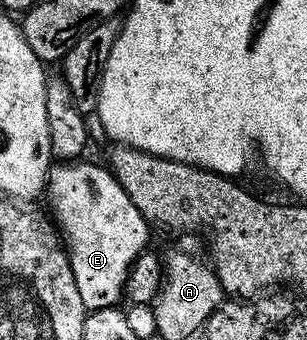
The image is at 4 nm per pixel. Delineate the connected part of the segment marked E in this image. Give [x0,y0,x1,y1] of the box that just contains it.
[45,162,152,310]

